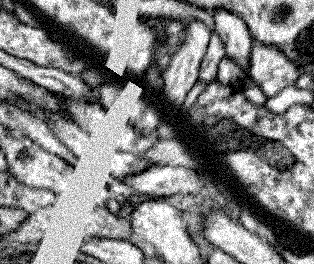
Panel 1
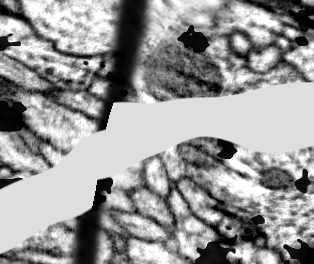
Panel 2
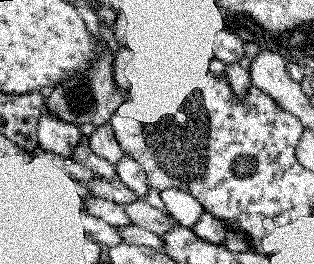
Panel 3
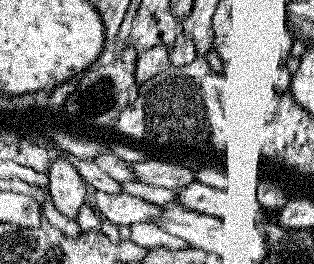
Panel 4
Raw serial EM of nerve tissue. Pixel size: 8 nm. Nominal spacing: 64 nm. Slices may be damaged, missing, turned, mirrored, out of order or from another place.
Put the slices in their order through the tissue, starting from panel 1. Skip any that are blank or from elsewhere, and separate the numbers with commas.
1, 2, 3, 4

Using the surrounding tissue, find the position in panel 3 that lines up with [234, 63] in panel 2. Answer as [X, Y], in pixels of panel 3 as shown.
[217, 100]

